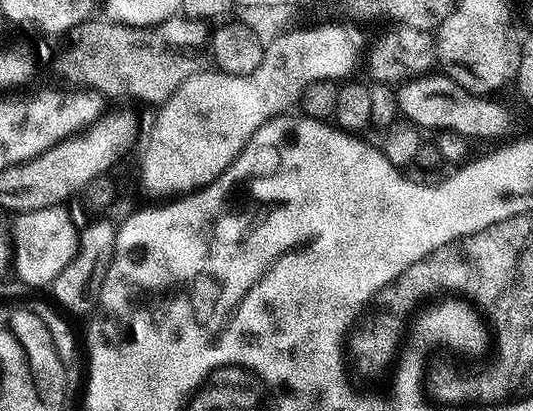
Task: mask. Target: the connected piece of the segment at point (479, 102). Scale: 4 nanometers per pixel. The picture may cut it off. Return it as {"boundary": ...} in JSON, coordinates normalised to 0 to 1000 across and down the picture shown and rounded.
{"boundary":[[[827,173],[794,178],[745,209],[747,270],[794,319],[852,316],[872,338],[934,333],[949,314],[949,275],[912,231],[891,231]]]}

